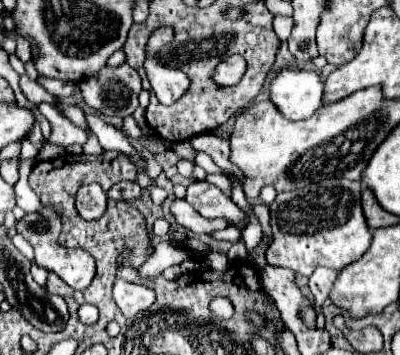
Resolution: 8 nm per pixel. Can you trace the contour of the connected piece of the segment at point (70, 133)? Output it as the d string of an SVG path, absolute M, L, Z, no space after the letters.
M39 103L39 111L41 111L41 115L45 115L49 119L51 127L53 127L53 133L49 137L51 143L57 143L61 147L67 147L67 145L73 145L73 143L79 143L79 145L85 143L87 133L83 129L75 127L67 117L59 115L53 105Z

